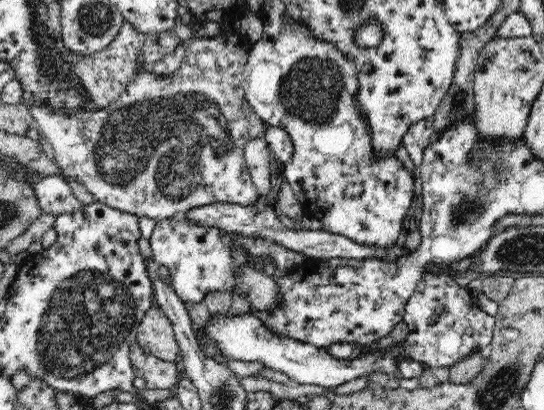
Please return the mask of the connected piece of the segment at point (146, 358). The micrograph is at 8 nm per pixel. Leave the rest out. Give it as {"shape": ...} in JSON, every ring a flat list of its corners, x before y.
{"shape":[[134,343,129,351,129,360,133,372,146,381,146,388,150,390,173,390,181,375,176,364,163,362,160,358,146,353,138,343]]}

